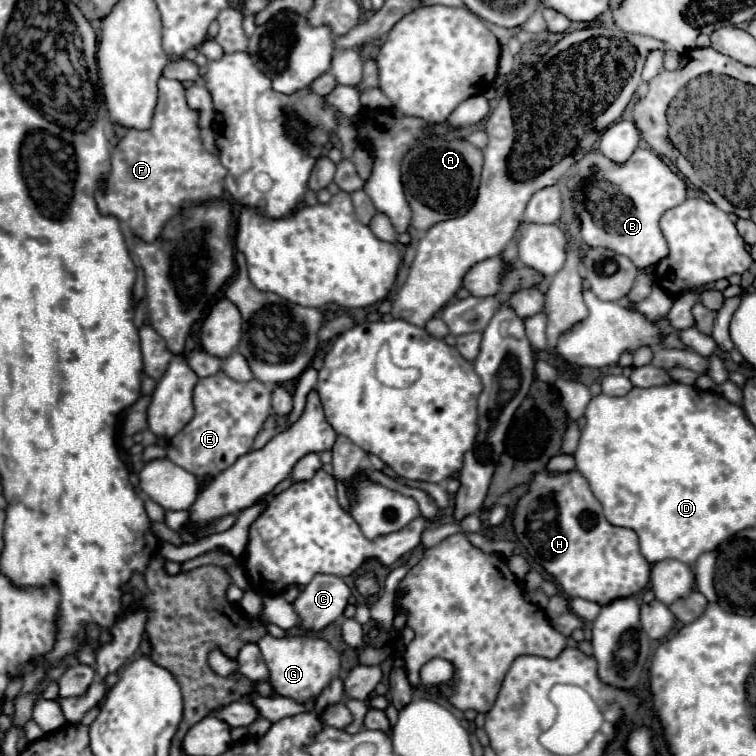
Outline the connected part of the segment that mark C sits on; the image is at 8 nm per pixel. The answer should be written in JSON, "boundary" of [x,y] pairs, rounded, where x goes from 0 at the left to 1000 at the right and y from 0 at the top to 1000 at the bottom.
{"boundary":[[[417,759],[417,765],[401,775],[396,788],[388,794],[396,828],[409,836],[433,831],[454,815],[462,788],[464,780],[448,762]]]}

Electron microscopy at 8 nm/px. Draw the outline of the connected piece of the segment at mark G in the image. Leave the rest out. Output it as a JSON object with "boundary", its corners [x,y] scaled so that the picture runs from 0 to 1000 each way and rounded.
{"boundary":[[[358,839],[348,841],[340,854],[353,876],[358,889],[356,902],[369,921],[388,923],[393,929],[406,929],[414,921],[422,921],[425,913],[451,892],[448,865],[425,844],[411,841],[385,841],[385,844],[361,844]]]}

